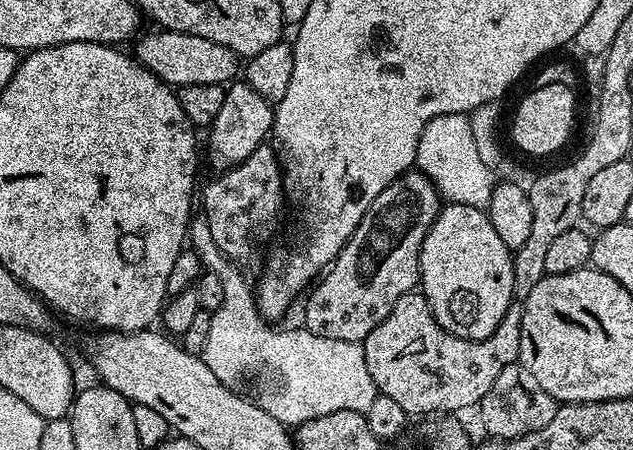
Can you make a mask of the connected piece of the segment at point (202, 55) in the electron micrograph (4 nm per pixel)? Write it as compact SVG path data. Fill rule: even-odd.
M169 31L143 32L137 38L138 46L132 49L133 56L148 71L152 71L171 87L212 83L225 86L236 78L237 53L227 45L212 43L212 39L200 39L200 35L172 33ZM142 37L142 38L141 38Z

